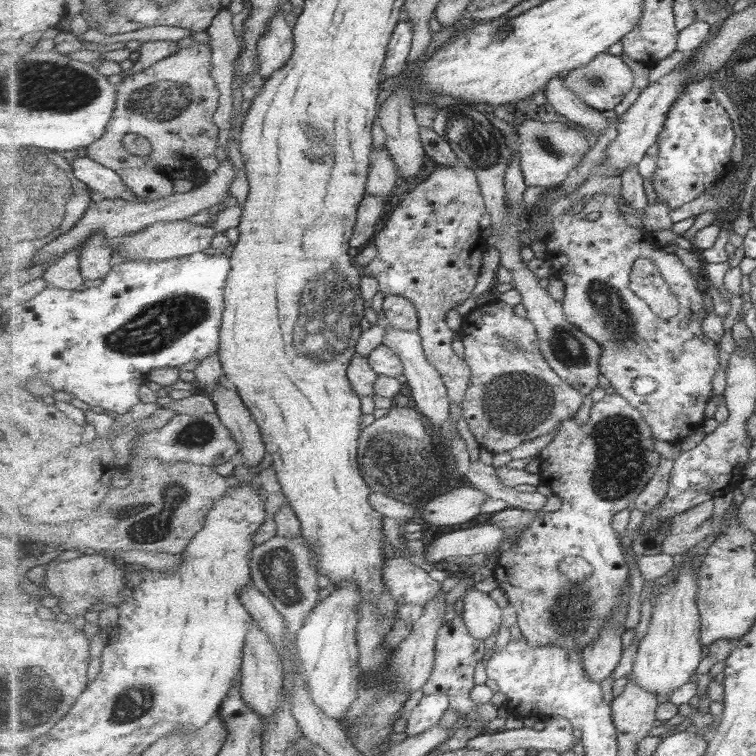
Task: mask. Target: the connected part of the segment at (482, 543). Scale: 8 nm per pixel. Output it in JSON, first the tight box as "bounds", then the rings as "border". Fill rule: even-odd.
{"bounds":[421,523,505,568],"border":[[[485,523],[455,529],[425,546],[421,553],[428,564],[442,568],[449,556],[473,556],[473,554],[493,554],[499,551],[499,543],[505,540],[505,530],[495,523]]]}

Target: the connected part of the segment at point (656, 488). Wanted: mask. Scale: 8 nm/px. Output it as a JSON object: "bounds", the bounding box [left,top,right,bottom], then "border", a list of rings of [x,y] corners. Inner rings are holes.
{"bounds":[634,456,676,513],"border":[[[676,456],[665,458],[660,462],[659,470],[656,471],[650,484],[643,489],[641,496],[635,500],[634,508],[643,513],[649,513],[649,511],[653,511],[653,508],[657,507],[667,497],[670,488],[670,473],[675,467]]]}

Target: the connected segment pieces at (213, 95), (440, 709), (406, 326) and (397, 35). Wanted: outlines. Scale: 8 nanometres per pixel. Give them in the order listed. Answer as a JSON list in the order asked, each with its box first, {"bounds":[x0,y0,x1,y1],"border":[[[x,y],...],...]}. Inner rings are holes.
[{"bounds":[87,42,221,182],"border":[[[197,42],[197,44],[193,44],[193,46],[190,46],[188,48],[181,48],[182,50],[180,52],[177,52],[174,56],[171,56],[170,58],[165,58],[165,60],[161,60],[161,62],[157,62],[156,64],[153,64],[152,66],[149,66],[149,68],[145,68],[145,70],[142,70],[141,72],[130,74],[124,78],[120,82],[118,82],[116,86],[117,90],[117,102],[115,102],[115,110],[113,110],[113,120],[111,124],[108,126],[108,132],[105,132],[104,136],[101,137],[97,142],[94,142],[92,145],[89,145],[87,147],[87,156],[91,157],[93,160],[100,162],[103,164],[103,166],[109,167],[110,169],[117,170],[117,169],[124,169],[124,168],[143,168],[145,166],[147,167],[157,167],[157,169],[161,170],[161,172],[169,175],[171,179],[173,179],[173,182],[181,179],[181,180],[192,180],[192,174],[193,172],[200,169],[199,167],[199,160],[201,158],[205,158],[206,156],[214,156],[215,157],[215,150],[217,150],[217,146],[220,145],[218,142],[218,137],[220,136],[220,127],[216,124],[216,112],[220,105],[221,100],[221,90],[220,87],[217,86],[217,80],[213,78],[212,75],[212,47],[210,44],[203,44]],[[127,133],[137,133],[141,136],[145,136],[145,138],[148,138],[152,144],[153,150],[151,154],[148,156],[135,156],[135,154],[131,154],[127,148],[125,148],[124,144],[124,138]]]},{"bounds":[405,693,451,737],"border":[[[445,693],[424,695],[407,715],[405,732],[407,737],[419,735],[439,725],[450,709],[451,697]]]},{"bounds":[382,295,420,331],"border":[[[387,295],[384,297],[382,309],[388,318],[389,325],[399,330],[417,331],[420,326],[420,318],[415,303],[408,298]]]},{"bounds":[383,18,413,78],"border":[[[403,18],[394,30],[383,73],[389,76],[389,78],[400,76],[404,72],[403,68],[406,67],[412,46],[413,24],[411,24],[411,20]]]}]

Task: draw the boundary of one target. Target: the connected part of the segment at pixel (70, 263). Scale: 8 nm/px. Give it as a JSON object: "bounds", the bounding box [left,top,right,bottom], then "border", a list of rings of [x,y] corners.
{"bounds":[44,250,85,290],"border":[[[78,250],[65,253],[56,263],[46,267],[44,279],[57,288],[77,290],[85,284],[85,278],[80,271],[80,258]]]}

